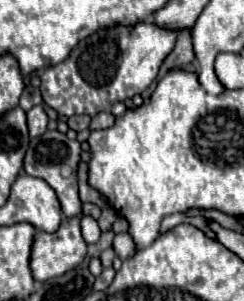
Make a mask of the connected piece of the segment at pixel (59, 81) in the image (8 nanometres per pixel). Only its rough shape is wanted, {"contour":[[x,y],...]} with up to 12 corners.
{"contour":[[98,29],[42,69],[42,99],[94,117],[142,93],[178,31]]}

